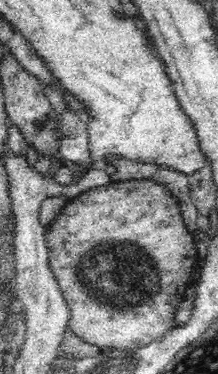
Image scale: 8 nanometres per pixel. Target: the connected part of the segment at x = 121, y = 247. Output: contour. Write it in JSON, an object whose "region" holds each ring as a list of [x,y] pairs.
{"region":[[[113,178],[105,186],[90,188],[69,200],[63,208],[63,212],[46,227],[45,238],[49,247],[49,264],[61,291],[63,291],[65,301],[67,301],[69,309],[72,310],[71,320],[69,320],[70,329],[85,342],[91,343],[102,350],[110,348],[113,352],[127,350],[127,348],[143,348],[147,344],[161,340],[167,332],[181,326],[175,321],[175,312],[188,294],[191,274],[193,274],[193,270],[199,262],[199,244],[195,243],[193,232],[185,225],[183,214],[181,214],[181,202],[177,200],[177,196],[167,185],[151,179],[117,181]]]}

